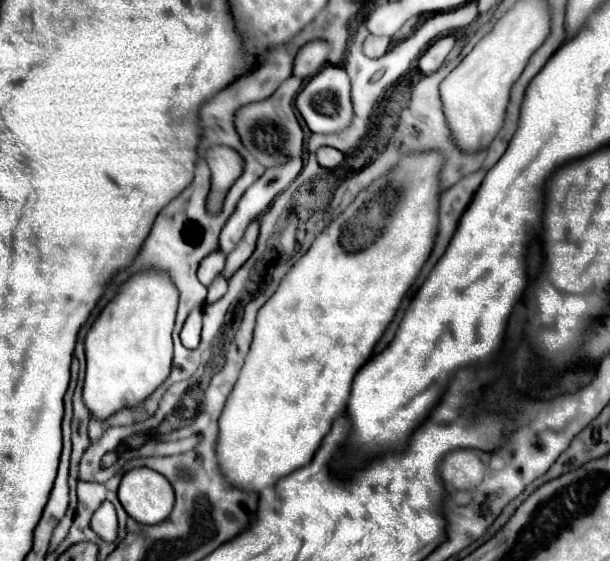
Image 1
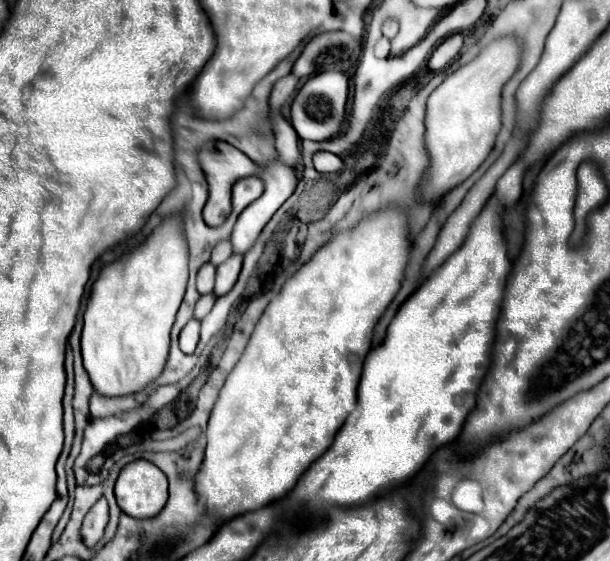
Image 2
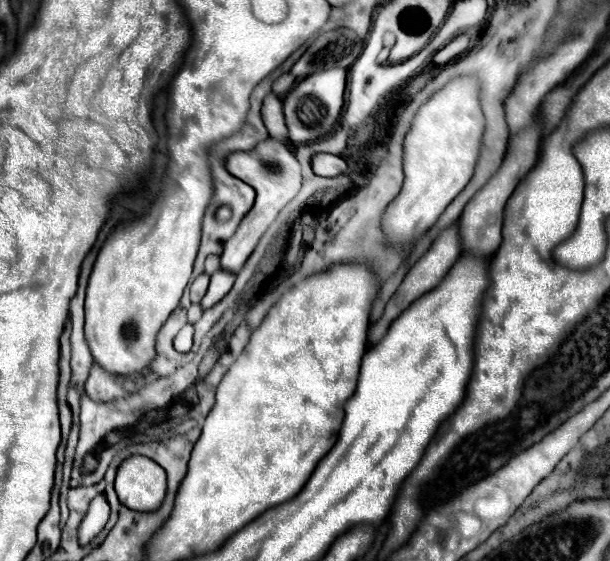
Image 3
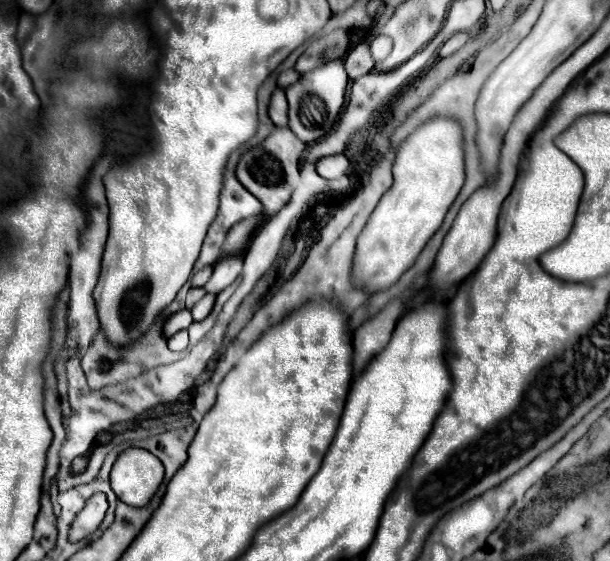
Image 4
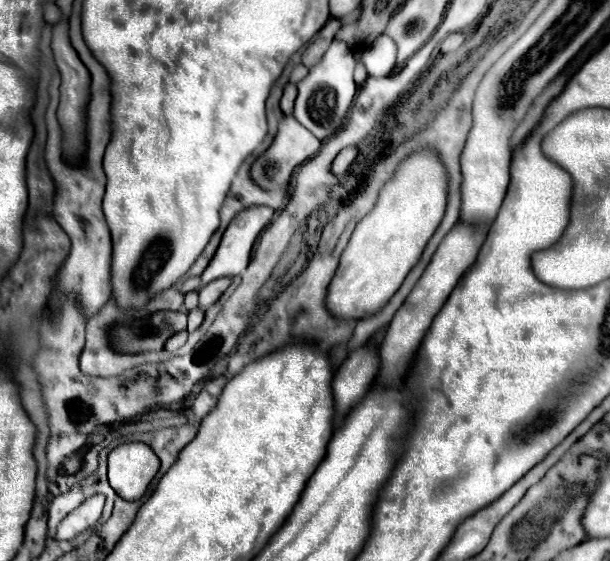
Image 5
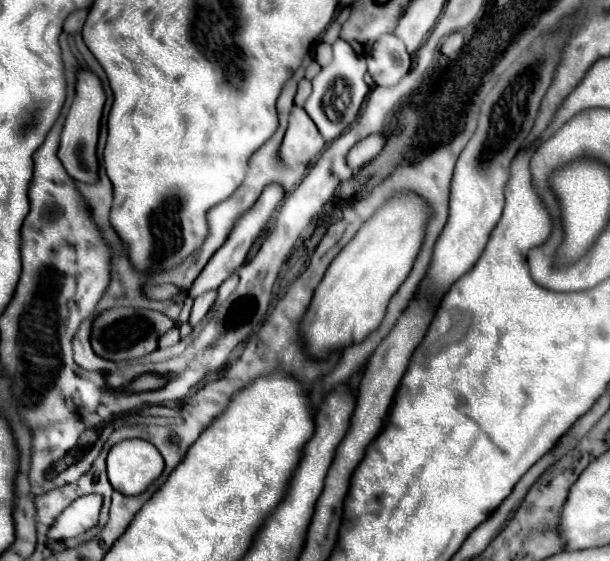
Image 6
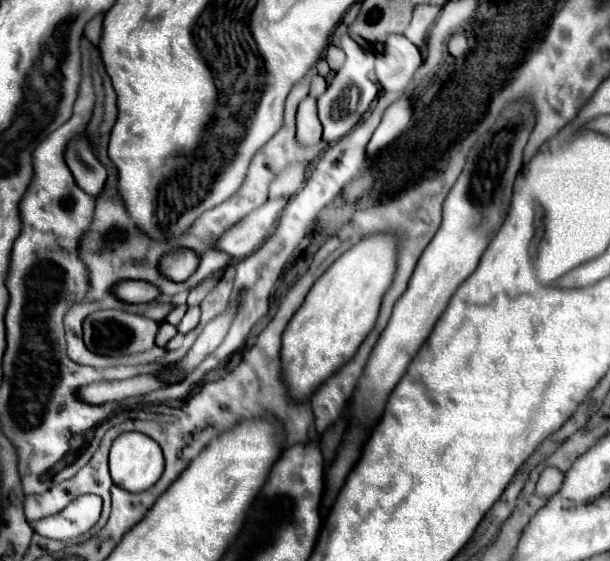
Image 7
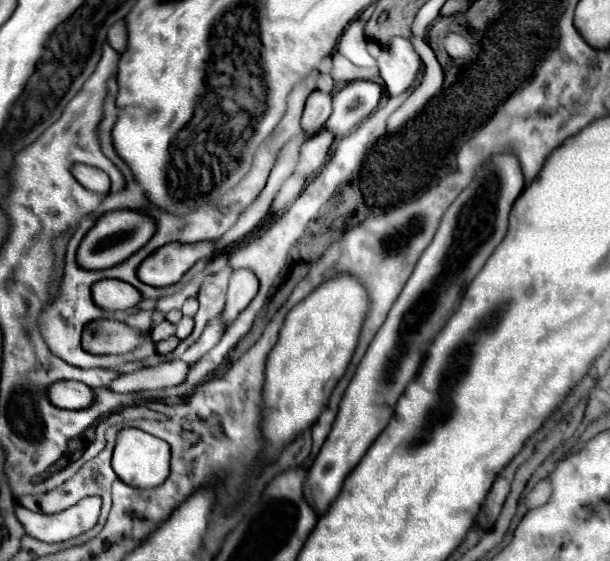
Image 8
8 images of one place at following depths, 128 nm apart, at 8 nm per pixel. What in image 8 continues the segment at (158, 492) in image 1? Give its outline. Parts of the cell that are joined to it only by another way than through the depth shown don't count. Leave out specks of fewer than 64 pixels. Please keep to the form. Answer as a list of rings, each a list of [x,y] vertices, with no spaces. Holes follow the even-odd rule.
[[[124,428],[116,436],[112,468],[122,482],[134,484],[134,488],[154,488],[154,484],[162,484],[170,472],[170,446],[138,428]]]

